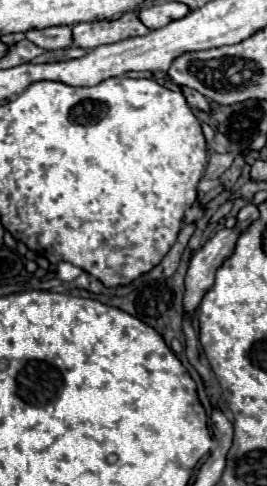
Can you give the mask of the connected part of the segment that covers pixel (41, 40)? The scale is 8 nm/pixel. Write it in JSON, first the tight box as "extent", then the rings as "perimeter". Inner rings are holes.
{"extent":[26,25,72,49],"perimeter":[[[64,25],[32,29],[26,33],[26,39],[42,49],[68,49],[72,45],[72,29]]]}

